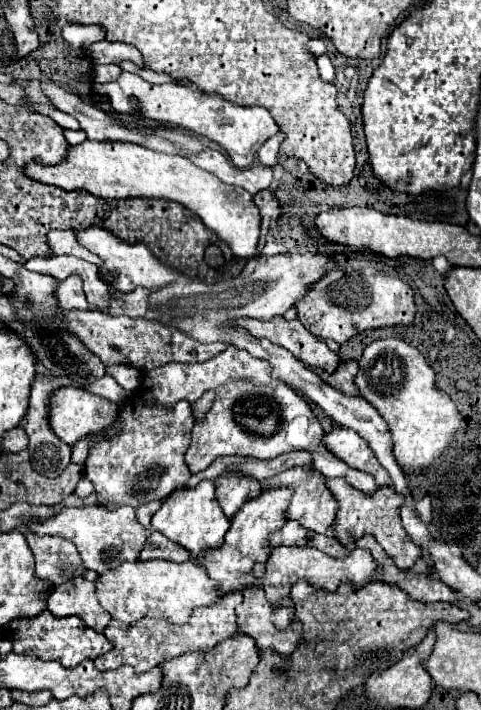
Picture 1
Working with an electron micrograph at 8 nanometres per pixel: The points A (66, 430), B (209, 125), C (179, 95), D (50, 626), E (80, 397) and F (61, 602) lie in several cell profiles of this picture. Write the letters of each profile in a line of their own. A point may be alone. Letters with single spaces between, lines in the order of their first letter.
A E
B C
D
F

